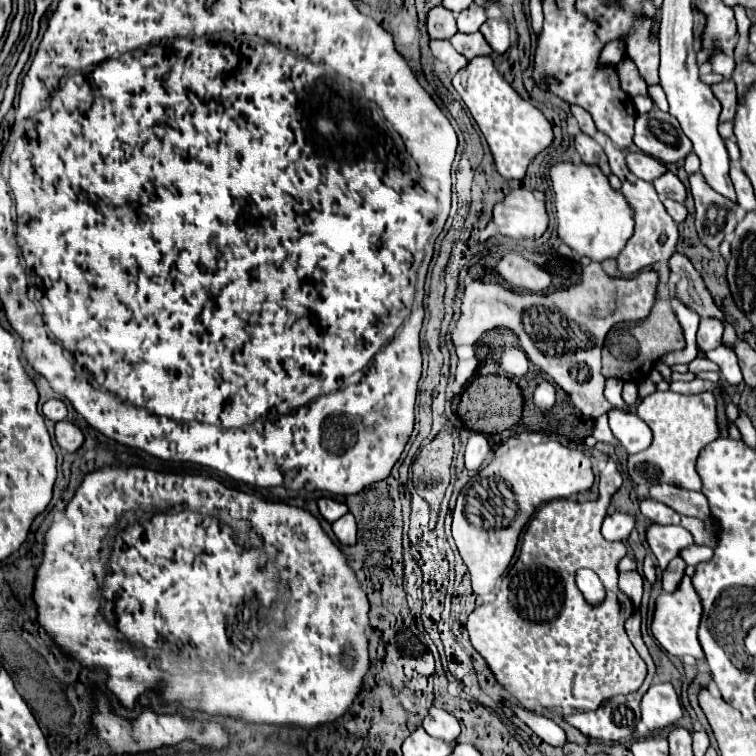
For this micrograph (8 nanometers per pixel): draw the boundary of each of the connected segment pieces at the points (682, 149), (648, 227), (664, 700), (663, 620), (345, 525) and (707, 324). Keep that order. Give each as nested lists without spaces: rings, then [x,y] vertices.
[[[652,108],[650,112],[636,118],[634,144],[644,154],[664,164],[684,160],[692,152],[692,142],[682,132],[680,122],[676,122],[676,118],[658,108]]]
[[[606,140],[604,144],[604,152],[608,156],[612,174],[616,174],[622,182],[620,192],[624,194],[626,202],[630,204],[632,212],[634,212],[634,234],[630,236],[630,240],[626,242],[624,250],[618,254],[616,262],[618,262],[618,270],[622,274],[636,274],[640,270],[644,270],[646,266],[660,262],[660,260],[668,260],[672,252],[676,252],[676,242],[678,242],[678,224],[668,216],[668,212],[664,210],[654,186],[650,182],[644,180],[636,180],[636,176],[630,174],[630,170],[626,170],[626,162],[624,162],[624,152],[614,148],[614,144],[610,140]]]
[[[670,682],[652,684],[640,702],[642,720],[650,730],[666,728],[682,718],[682,706],[678,694]]]
[[[688,574],[682,576],[682,582],[674,592],[660,592],[656,598],[656,610],[652,618],[652,634],[660,642],[660,646],[672,654],[672,656],[694,656],[694,658],[704,658],[702,646],[698,642],[698,624],[700,624],[700,598],[696,590],[692,590],[692,580]]]
[[[350,512],[344,514],[340,520],[336,520],[332,524],[332,530],[342,544],[350,546],[350,544],[356,542],[356,522],[354,522],[354,516]]]
[[[702,318],[696,340],[698,340],[698,348],[702,352],[718,348],[722,344],[722,322],[714,320],[714,318]]]

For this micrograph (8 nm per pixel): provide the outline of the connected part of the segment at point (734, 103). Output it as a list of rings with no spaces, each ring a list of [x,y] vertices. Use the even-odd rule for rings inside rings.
[[[720,82],[712,86],[712,92],[716,98],[722,102],[722,114],[720,120],[734,120],[736,110],[738,110],[738,92],[734,82]]]

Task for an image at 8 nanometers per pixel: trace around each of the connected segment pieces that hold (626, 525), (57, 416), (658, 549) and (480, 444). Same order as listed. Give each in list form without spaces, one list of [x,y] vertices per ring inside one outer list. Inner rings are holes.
[[[614,512],[604,518],[602,536],[606,540],[626,540],[634,526],[636,526],[636,516],[628,512]]]
[[[54,398],[54,400],[48,400],[42,406],[42,412],[44,412],[46,418],[50,418],[54,422],[60,422],[60,420],[66,418],[66,404],[60,398]]]
[[[648,524],[646,526],[646,542],[652,548],[654,556],[658,558],[660,568],[664,568],[678,552],[690,544],[694,544],[692,534],[682,526],[662,526],[662,524]]]
[[[472,432],[468,438],[468,444],[466,444],[466,452],[464,452],[466,470],[478,470],[482,466],[484,458],[488,456],[488,452],[490,452],[490,444],[488,444],[486,436]]]

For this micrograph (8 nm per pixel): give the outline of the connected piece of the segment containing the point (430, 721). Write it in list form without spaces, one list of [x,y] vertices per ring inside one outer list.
[[[432,706],[428,716],[424,718],[424,730],[444,742],[454,742],[460,734],[460,722],[450,712]]]

